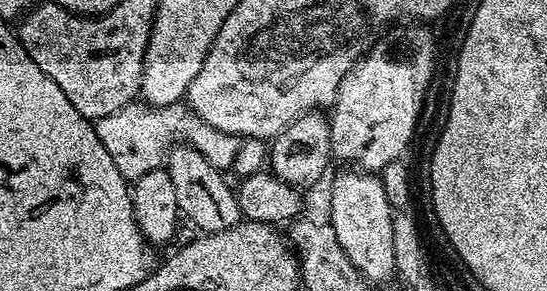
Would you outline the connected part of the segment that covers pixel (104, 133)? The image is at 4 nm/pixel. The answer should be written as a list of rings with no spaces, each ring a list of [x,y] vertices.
[[[141,101],[129,103],[123,109],[111,113],[107,117],[96,120],[97,136],[103,141],[103,149],[111,153],[111,161],[115,161],[115,169],[126,181],[142,179],[155,169],[153,163],[153,143],[158,143],[162,149],[174,145],[194,147],[215,169],[222,173],[228,172],[228,167],[241,155],[242,140],[231,133],[223,133],[223,129],[215,129],[196,115],[184,102],[173,103],[169,107],[152,108]]]

